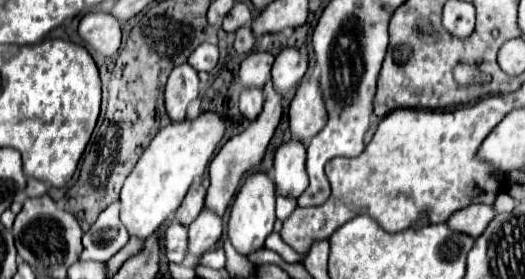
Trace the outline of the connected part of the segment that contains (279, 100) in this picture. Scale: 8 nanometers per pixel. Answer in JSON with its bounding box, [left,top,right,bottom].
[205,81,283,217]

